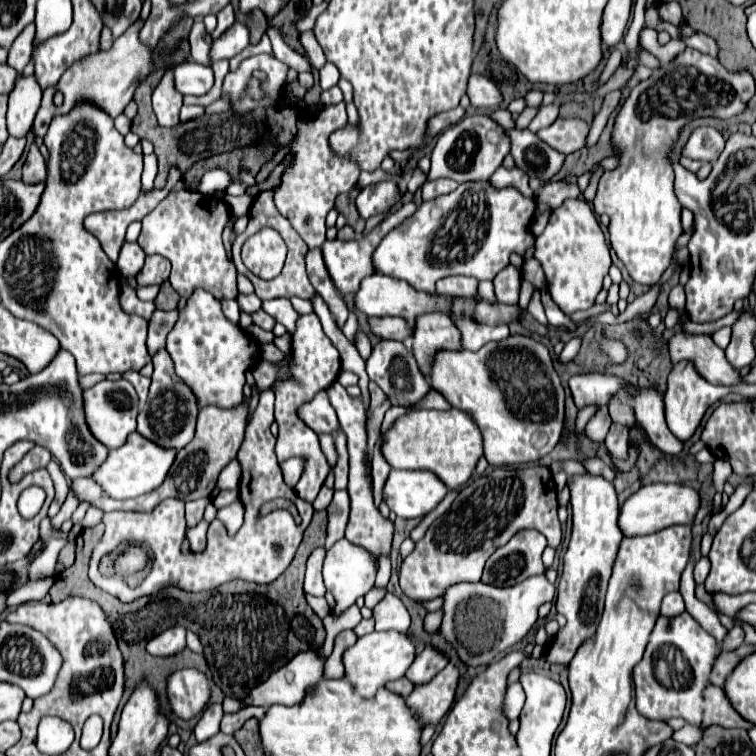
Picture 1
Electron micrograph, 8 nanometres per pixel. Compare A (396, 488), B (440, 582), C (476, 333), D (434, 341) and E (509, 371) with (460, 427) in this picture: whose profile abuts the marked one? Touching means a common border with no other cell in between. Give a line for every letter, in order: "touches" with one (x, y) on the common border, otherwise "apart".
A: touches (424, 470)
B: touches (467, 482)
C: apart
D: apart
E: touches (475, 423)

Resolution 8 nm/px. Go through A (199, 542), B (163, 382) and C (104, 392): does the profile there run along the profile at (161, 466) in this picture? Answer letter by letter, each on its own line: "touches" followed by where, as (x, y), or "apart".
A: apart
B: touches (155, 442)
C: touches (125, 441)

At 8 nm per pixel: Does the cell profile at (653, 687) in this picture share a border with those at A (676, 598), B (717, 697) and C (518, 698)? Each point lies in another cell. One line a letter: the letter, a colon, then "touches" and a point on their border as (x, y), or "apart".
A: touches (673, 615)
B: touches (703, 704)
C: apart

